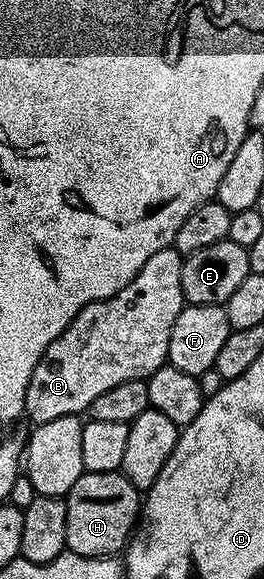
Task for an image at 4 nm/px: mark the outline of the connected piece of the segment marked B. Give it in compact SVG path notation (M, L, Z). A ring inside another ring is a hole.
M170 245L164 247L155 257L139 269L139 273L115 297L100 299L89 303L83 310L47 345L43 357L39 357L39 365L35 365L35 373L31 373L31 381L27 385L24 418L36 425L55 421L55 417L81 415L88 412L91 401L99 397L99 393L107 393L114 385L132 379L148 380L150 375L166 366L171 341L171 325L175 325L175 317L179 317L181 308L186 306L183 285L181 284L181 261L183 256L177 248Z

